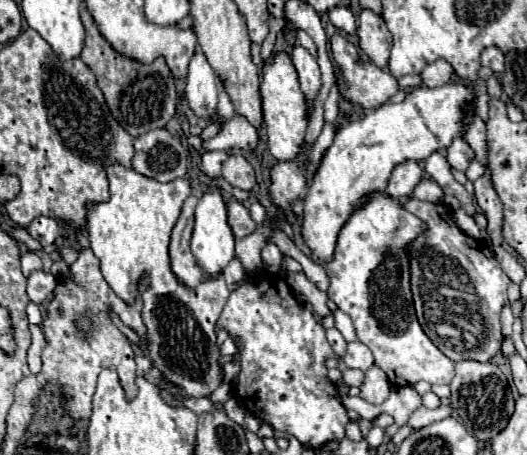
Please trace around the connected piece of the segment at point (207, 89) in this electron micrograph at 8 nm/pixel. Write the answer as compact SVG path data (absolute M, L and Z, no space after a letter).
M195 51L185 77L185 97L195 115L207 117L217 109L217 75L201 51Z

